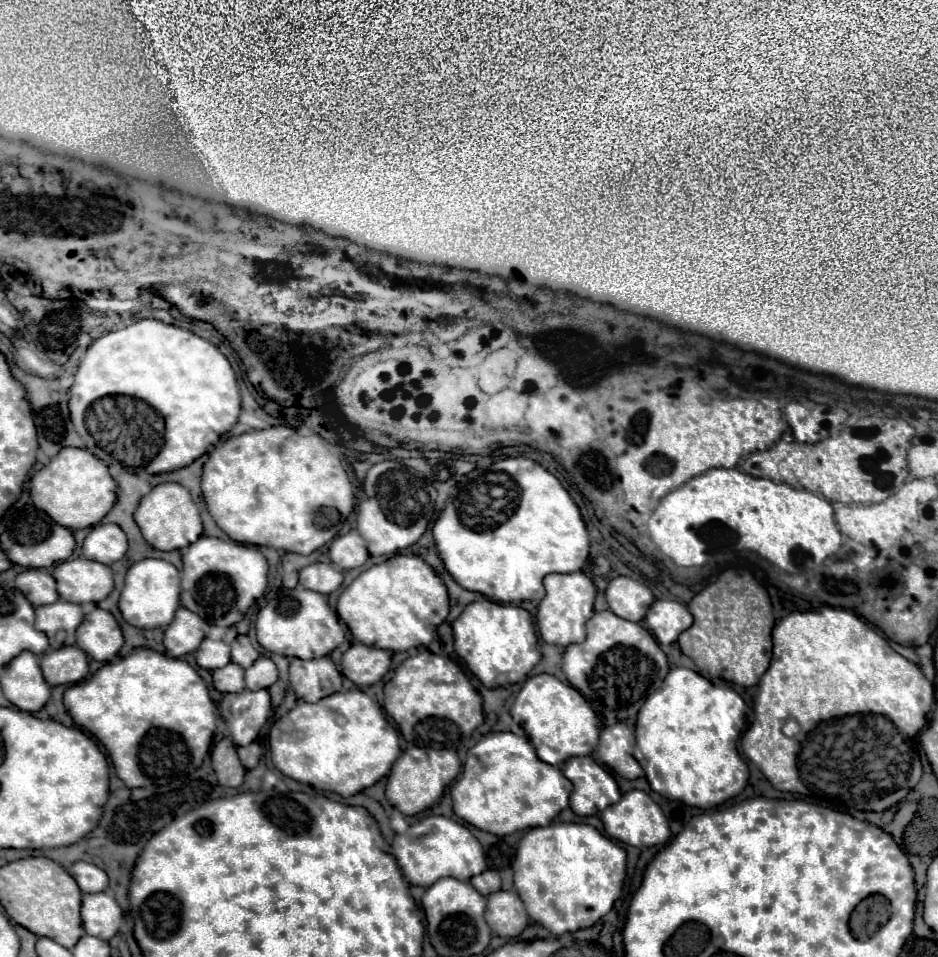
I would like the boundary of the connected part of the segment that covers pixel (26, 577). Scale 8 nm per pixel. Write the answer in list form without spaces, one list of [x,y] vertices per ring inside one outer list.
[[[24,570],[22,574],[16,576],[16,588],[34,606],[52,604],[58,600],[56,580],[48,570]]]

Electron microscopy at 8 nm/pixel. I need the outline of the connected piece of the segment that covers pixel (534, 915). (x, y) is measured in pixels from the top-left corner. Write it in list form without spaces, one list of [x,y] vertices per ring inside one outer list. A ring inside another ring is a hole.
[[[553,822],[546,828],[532,828],[518,844],[512,864],[514,886],[528,910],[528,916],[552,934],[576,932],[596,924],[620,898],[626,876],[626,852],[610,838],[604,838],[594,826],[580,823]]]

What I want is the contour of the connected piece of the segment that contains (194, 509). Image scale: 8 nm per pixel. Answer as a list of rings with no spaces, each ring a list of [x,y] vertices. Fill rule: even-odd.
[[[158,484],[150,494],[146,494],[136,512],[134,520],[146,538],[148,544],[152,544],[156,550],[180,550],[186,548],[188,544],[196,542],[202,534],[202,520],[200,520],[200,510],[196,502],[192,500],[188,488],[180,484]]]

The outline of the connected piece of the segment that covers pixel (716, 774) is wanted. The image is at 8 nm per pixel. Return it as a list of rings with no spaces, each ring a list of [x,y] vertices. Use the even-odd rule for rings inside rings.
[[[672,668],[664,678],[662,688],[648,696],[638,712],[636,722],[635,758],[646,758],[646,778],[658,794],[670,800],[680,800],[696,808],[714,808],[726,800],[738,796],[748,782],[748,766],[740,758],[736,742],[744,730],[744,700],[728,684],[712,684],[702,674],[688,668]]]

